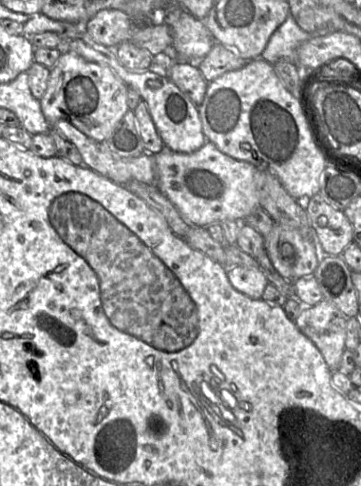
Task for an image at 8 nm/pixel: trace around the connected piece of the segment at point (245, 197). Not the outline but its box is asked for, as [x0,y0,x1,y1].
[151,141,271,227]

